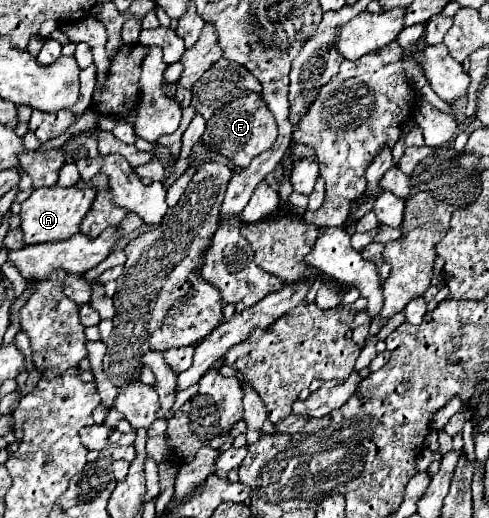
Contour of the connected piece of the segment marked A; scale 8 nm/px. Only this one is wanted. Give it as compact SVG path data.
M59 184L51 188L37 188L23 204L21 204L21 230L25 236L25 244L41 244L41 242L61 242L79 232L79 224L91 208L95 196L95 188L63 188Z

